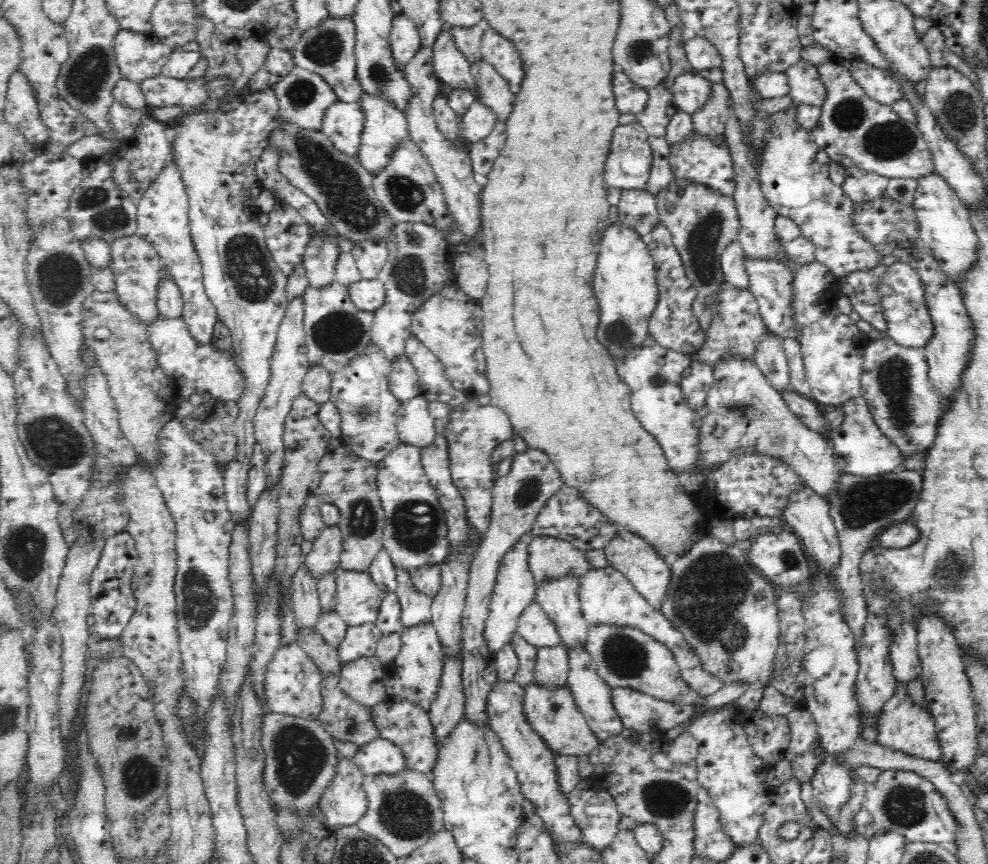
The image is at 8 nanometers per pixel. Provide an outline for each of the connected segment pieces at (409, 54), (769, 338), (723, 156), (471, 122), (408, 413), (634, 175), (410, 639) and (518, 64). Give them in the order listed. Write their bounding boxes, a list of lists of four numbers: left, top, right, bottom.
[[390,12,421,66],[754,331,792,390],[669,131,736,195],[459,100,499,147],[397,395,436,448],[604,122,653,190],[385,624,446,711],[481,27,524,88]]

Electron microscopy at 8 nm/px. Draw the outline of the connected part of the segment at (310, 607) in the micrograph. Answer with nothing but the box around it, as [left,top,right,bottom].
[292,564,321,632]

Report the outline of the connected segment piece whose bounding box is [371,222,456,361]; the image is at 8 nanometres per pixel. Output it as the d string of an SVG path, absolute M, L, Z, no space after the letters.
M399 222L391 228L387 240L388 260L377 277L386 289L384 304L374 313L371 341L380 348L386 359L393 361L405 354L405 344L410 336L414 312L430 296L443 292L455 284L452 248L445 242L442 233L426 223Z

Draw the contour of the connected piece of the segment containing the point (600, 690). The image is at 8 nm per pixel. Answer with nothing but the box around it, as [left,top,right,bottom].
[567,647,624,742]

